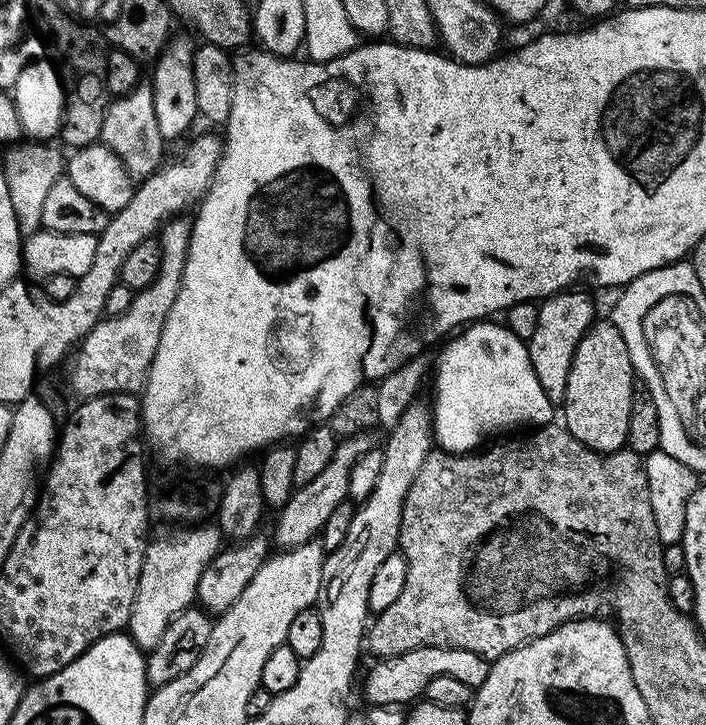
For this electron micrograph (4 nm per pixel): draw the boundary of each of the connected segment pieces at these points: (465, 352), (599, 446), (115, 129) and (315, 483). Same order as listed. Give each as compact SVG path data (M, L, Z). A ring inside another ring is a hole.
M473 322L457 331L443 345L445 348L436 360L436 393L433 394L432 400L430 399L430 411L432 434L435 443L443 451L467 454L479 449L485 443L483 440L495 432L508 432L519 424L543 426L553 423L554 405L550 398L546 398L534 374L534 366L530 366L527 343L519 340L503 323L492 323L496 322Z
M597 319L574 350L562 405L563 427L598 453L621 451L628 443L633 383L632 356L626 350L626 338L622 338L611 319Z
M138 83L134 86L134 90L115 97L109 103L106 114L102 118L99 143L114 150L114 154L118 154L122 166L126 166L133 181L145 180L150 174L154 174L160 169L166 160L166 155L164 156L166 139L158 128L151 83Z
M365 429L352 436L343 437L336 445L333 458L329 464L318 474L317 478L306 484L299 485L290 499L279 509L279 518L274 530L272 529L272 540L277 547L296 547L313 539L326 524L326 519L330 518L331 511L348 497L350 470L354 462L368 450L379 447L382 434L379 429Z

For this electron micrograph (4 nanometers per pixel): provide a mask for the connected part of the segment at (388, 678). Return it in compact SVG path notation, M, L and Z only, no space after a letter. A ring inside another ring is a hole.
M419 648L406 654L377 659L375 663L364 680L364 696L369 705L411 705L423 697L428 683L442 674L450 674L450 678L458 678L458 682L466 682L466 686L475 690L482 686L482 682L486 682L490 667L489 661L478 654L470 654L470 650L457 648Z

